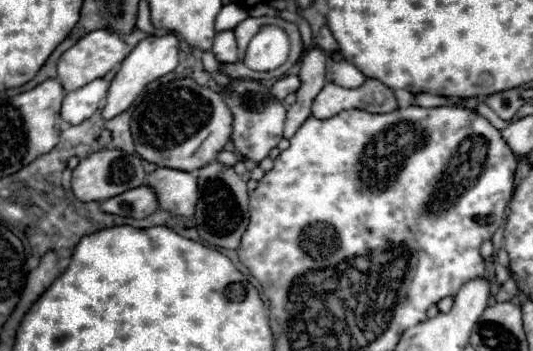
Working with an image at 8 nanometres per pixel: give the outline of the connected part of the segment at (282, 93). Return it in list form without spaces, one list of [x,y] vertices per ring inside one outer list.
[[[287,75],[287,77],[279,79],[279,81],[273,85],[271,93],[273,93],[279,101],[283,101],[289,93],[295,93],[299,87],[301,87],[301,79],[299,79],[297,75]]]

